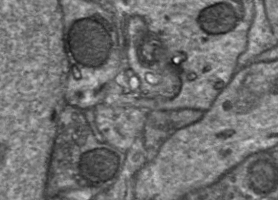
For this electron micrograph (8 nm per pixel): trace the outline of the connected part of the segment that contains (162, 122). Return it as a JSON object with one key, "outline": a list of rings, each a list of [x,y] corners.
{"outline":[[[194,109],[147,112],[141,136],[146,161],[153,160],[164,141],[176,131],[197,122],[203,113]]]}

